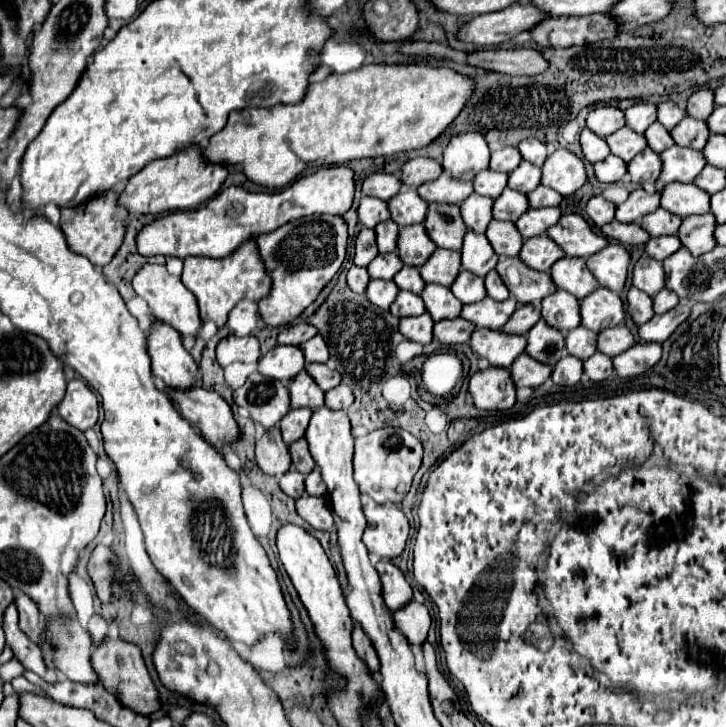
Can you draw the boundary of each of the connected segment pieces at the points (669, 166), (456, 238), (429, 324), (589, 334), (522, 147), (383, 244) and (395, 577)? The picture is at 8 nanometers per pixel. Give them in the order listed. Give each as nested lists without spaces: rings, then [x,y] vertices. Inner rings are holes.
[[[677,144],[671,146],[669,150],[661,152],[661,160],[663,160],[663,172],[655,184],[657,190],[661,190],[667,182],[675,182],[675,180],[693,182],[707,164],[707,160],[701,152],[681,148]]]
[[[431,202],[425,218],[425,230],[439,248],[459,250],[463,246],[463,236],[467,232],[467,226],[461,218],[459,206]]]
[[[421,314],[415,318],[401,318],[399,320],[399,332],[419,344],[429,344],[433,340],[433,318],[429,314]]]
[[[585,326],[573,328],[567,334],[565,342],[567,342],[567,352],[581,360],[587,360],[597,352],[597,334],[593,330],[587,330]]]
[[[527,138],[517,148],[519,148],[523,160],[527,160],[535,166],[543,166],[543,162],[547,158],[547,148],[545,148],[543,142],[539,142],[537,138]]]
[[[385,220],[385,222],[379,222],[379,224],[375,226],[375,232],[377,232],[379,252],[393,252],[395,246],[397,246],[399,226],[397,226],[393,220]]]
[[[379,560],[375,564],[375,570],[379,572],[379,578],[381,578],[381,588],[383,588],[381,592],[383,592],[383,600],[387,608],[391,612],[405,608],[407,602],[413,598],[411,586],[405,574],[397,566],[393,566],[389,560]]]

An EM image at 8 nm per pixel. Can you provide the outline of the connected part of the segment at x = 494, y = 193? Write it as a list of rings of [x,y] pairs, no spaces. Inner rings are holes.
[[[483,170],[481,174],[475,176],[473,180],[475,192],[489,196],[489,198],[499,198],[501,192],[507,186],[507,174],[505,172],[493,172],[493,170]]]

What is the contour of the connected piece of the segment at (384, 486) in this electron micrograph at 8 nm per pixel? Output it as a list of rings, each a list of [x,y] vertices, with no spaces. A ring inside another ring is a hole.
[[[385,426],[385,428],[369,432],[363,438],[357,438],[353,466],[355,466],[355,482],[359,484],[361,496],[371,498],[377,504],[403,502],[405,494],[411,488],[411,480],[421,466],[421,458],[423,458],[421,442],[403,428]]]

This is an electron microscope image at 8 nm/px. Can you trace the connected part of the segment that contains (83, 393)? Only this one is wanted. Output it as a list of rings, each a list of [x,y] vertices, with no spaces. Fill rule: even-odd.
[[[69,380],[63,400],[57,404],[59,416],[79,430],[95,426],[99,416],[99,404],[93,390],[83,380]]]

